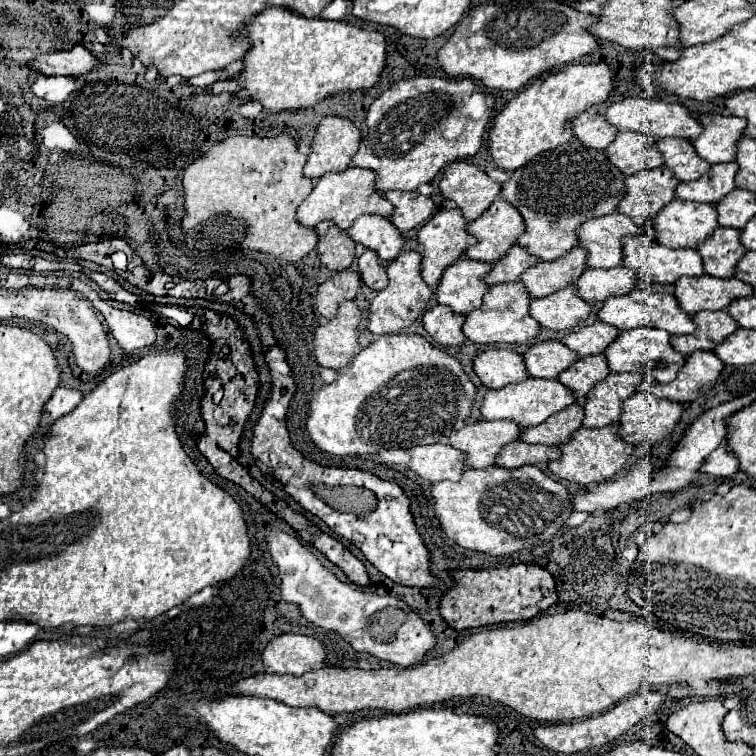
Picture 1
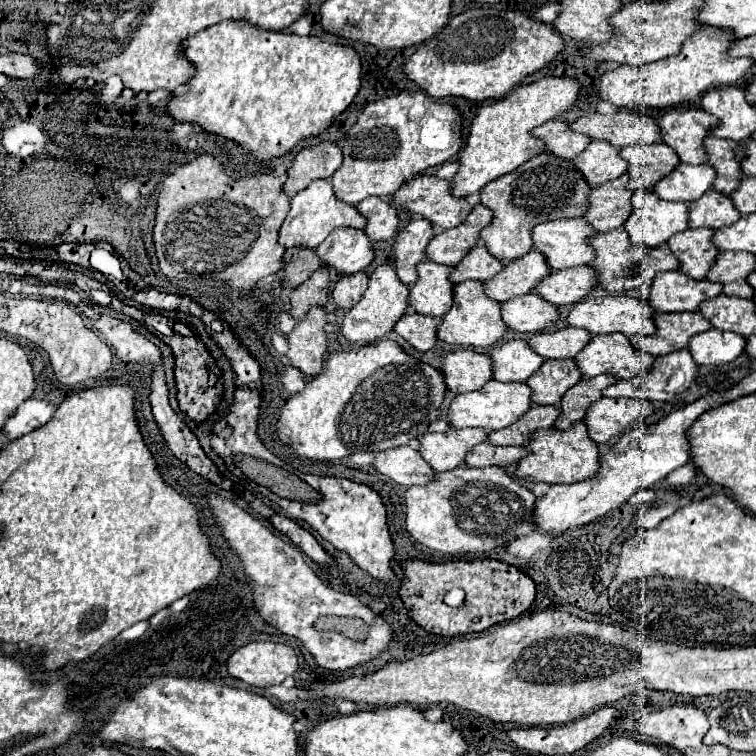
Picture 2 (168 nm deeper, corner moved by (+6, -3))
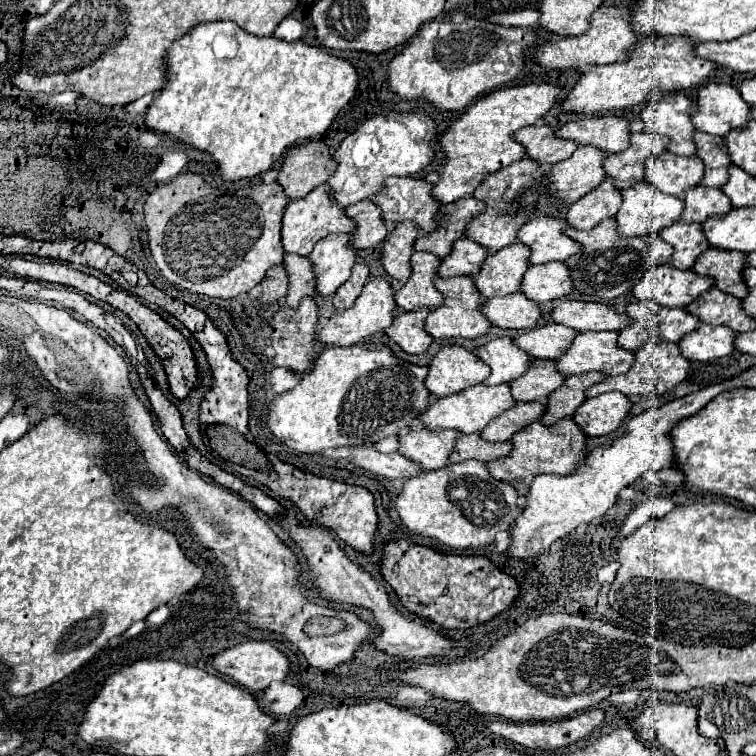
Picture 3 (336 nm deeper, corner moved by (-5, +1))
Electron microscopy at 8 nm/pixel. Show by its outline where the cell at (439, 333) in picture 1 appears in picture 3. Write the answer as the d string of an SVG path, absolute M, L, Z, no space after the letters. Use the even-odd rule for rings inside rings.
M416 309L408 313L400 313L384 333L400 345L402 351L410 355L424 353L428 345L432 343L432 337L424 331L424 319L428 315L428 309Z

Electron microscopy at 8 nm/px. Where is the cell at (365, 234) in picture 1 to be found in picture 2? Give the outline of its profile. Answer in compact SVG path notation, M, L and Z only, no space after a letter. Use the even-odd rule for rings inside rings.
M339 227L317 247L317 255L335 271L349 275L365 271L375 259L375 249L363 229Z

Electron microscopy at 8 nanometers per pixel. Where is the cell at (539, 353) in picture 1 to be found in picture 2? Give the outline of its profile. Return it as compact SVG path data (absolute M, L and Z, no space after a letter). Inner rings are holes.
M507 341L503 347L493 349L493 379L497 381L527 381L543 363L539 353L529 349L527 341Z

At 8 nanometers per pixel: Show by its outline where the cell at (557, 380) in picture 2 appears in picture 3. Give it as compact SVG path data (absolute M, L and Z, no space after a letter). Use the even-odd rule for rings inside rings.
M532 359L528 371L512 381L512 397L516 397L516 401L546 401L564 379L566 377L556 371L554 361Z

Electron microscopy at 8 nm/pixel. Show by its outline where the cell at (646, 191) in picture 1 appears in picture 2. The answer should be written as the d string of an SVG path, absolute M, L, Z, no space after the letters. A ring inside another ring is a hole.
M625 173L591 191L591 205L585 219L595 227L595 231L613 231L625 225L633 201L633 191L627 187L627 183L629 175Z

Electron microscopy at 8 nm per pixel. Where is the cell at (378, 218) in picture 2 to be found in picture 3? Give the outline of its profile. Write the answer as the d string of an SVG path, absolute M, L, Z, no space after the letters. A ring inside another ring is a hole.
M370 199L346 207L344 213L356 223L356 231L350 235L350 249L360 251L360 249L374 247L380 241L384 241L384 237L388 235L380 209Z

